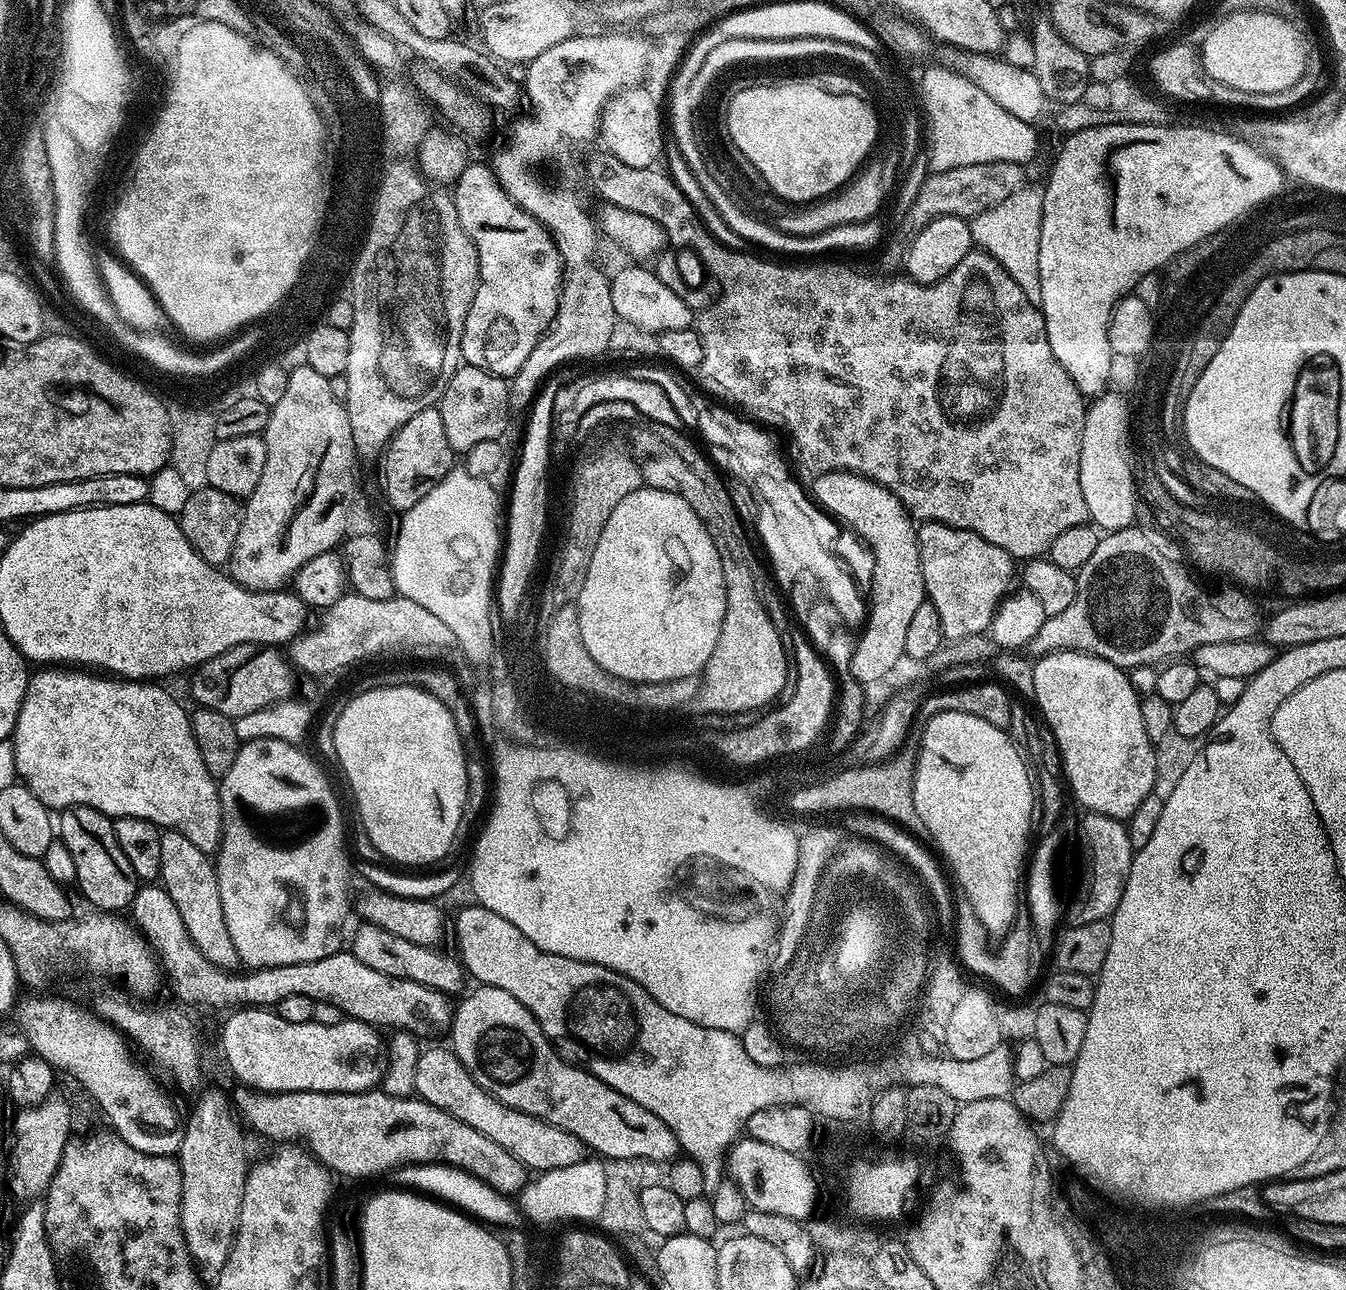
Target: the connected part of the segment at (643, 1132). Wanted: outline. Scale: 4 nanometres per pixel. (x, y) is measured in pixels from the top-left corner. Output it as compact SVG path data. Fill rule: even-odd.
M481 984L473 987L473 992L461 1004L455 1005L450 1029L450 1047L466 1066L466 1070L490 1095L498 1097L503 1104L514 1110L522 1110L541 1120L549 1120L554 1126L574 1134L584 1144L585 1149L592 1148L601 1157L614 1159L644 1159L655 1162L668 1162L677 1155L678 1145L674 1134L662 1122L654 1118L650 1110L642 1110L638 1102L630 1102L618 1090L606 1086L587 1068L569 1062L557 1049L552 1047L551 1040L540 1029L539 1022L506 990Z

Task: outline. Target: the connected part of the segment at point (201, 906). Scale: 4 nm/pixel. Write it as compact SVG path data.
M171 830L161 831L162 866L159 883L170 894L170 902L178 906L178 914L182 926L186 926L186 934L190 934L190 942L198 946L202 958L216 966L219 970L234 972L241 965L238 950L234 950L234 942L230 942L230 932L226 930L225 918L222 915L222 898L218 895L216 881L216 865L213 857L207 852L198 850L186 834L178 834Z

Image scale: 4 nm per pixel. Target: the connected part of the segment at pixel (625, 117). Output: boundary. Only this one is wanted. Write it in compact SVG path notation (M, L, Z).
M643 86L620 90L603 105L598 119L598 136L604 139L603 147L615 154L626 166L651 168L661 159L666 136L660 133L662 110L654 109L652 100Z

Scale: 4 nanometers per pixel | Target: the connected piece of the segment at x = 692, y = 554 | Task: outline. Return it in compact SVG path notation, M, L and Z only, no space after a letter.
M641 486L626 494L626 498L614 506L614 514L606 518L606 526L602 526L602 538L598 538L598 546L594 546L594 558L590 558L590 570L586 570L586 582L582 582L582 590L576 602L582 642L586 650L590 650L590 658L594 658L594 662L598 662L598 666L607 672L623 680L630 680L634 685L662 686L667 680L684 680L692 675L695 677L702 672L714 646L718 645L722 618L726 614L726 582L722 578L722 558L718 558L714 538L710 538L706 526L698 514L690 510L685 500L678 498L678 494L670 494L654 486Z

